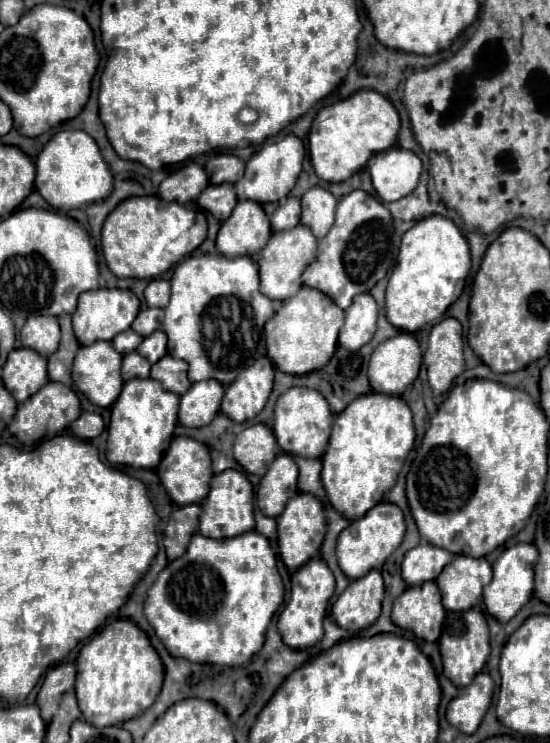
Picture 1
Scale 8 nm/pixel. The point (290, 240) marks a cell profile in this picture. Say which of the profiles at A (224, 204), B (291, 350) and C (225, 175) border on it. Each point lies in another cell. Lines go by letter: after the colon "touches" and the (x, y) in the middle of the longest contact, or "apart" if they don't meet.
A: apart
B: touches (293, 295)
C: apart

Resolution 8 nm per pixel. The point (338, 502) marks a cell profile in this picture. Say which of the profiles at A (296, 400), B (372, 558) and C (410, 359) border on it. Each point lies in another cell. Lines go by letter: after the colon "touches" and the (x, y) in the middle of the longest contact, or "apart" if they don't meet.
A: touches (329, 437)
B: touches (367, 511)
C: touches (385, 393)

